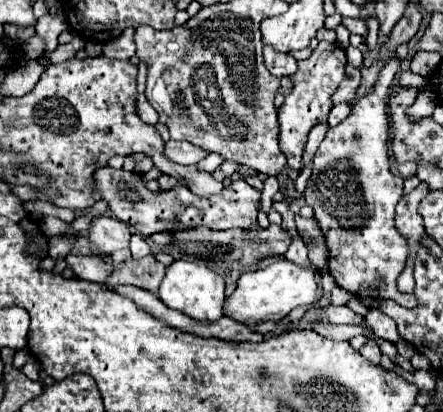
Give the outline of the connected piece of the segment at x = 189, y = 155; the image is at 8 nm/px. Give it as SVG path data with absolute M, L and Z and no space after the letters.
M169 140L165 144L165 156L177 164L197 164L199 160L203 160L209 152L199 148L199 146L193 146L191 142L175 142L175 140Z

